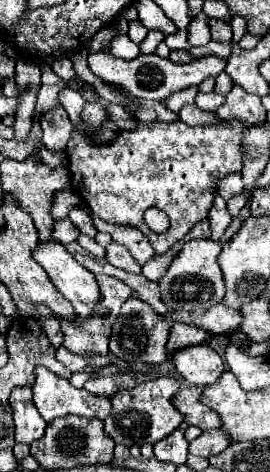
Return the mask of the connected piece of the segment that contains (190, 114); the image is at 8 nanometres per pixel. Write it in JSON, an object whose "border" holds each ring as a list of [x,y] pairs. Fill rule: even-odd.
{"border":[[[186,105],[180,113],[178,113],[180,121],[184,121],[186,125],[214,125],[216,121],[220,121],[214,113],[202,111],[198,105]]]}

